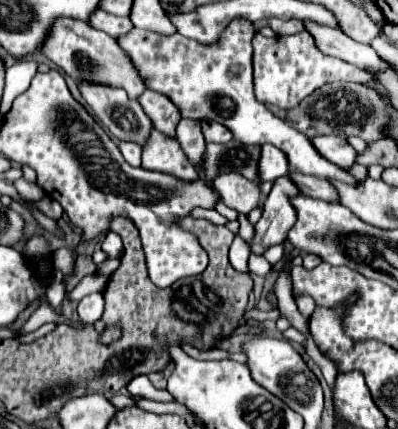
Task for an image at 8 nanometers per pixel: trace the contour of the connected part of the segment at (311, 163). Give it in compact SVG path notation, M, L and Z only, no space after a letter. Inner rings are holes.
M234 19L222 31L222 37L218 37L218 41L212 45L204 45L204 43L186 39L178 33L158 35L154 31L138 31L138 29L132 29L130 33L118 37L118 45L130 55L134 67L138 67L138 71L142 71L142 77L146 77L148 89L166 95L178 107L182 119L218 121L218 123L226 125L234 133L234 139L238 139L240 143L250 143L250 145L272 143L274 147L278 147L280 151L286 153L290 171L298 171L304 175L316 175L322 179L338 179L338 181L346 181L346 183L356 183L356 179L352 175L348 175L344 169L334 167L334 163L322 159L322 155L318 155L318 151L314 149L314 145L310 143L310 139L306 135L302 135L300 131L290 127L286 121L274 117L262 103L256 101L254 87L252 87L252 37L254 37L254 33L256 31L250 21Z

